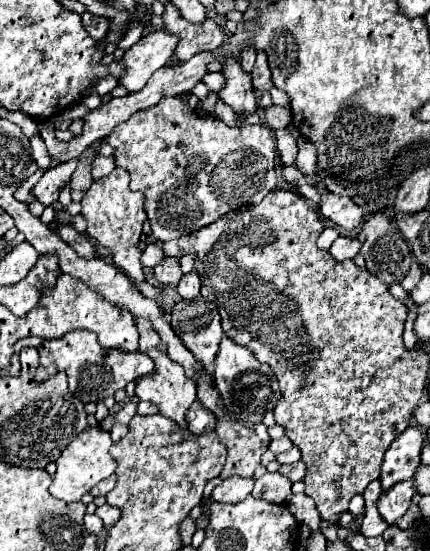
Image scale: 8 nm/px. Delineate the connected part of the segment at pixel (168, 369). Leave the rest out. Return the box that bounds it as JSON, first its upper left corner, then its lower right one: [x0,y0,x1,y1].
[136,349,196,429]

